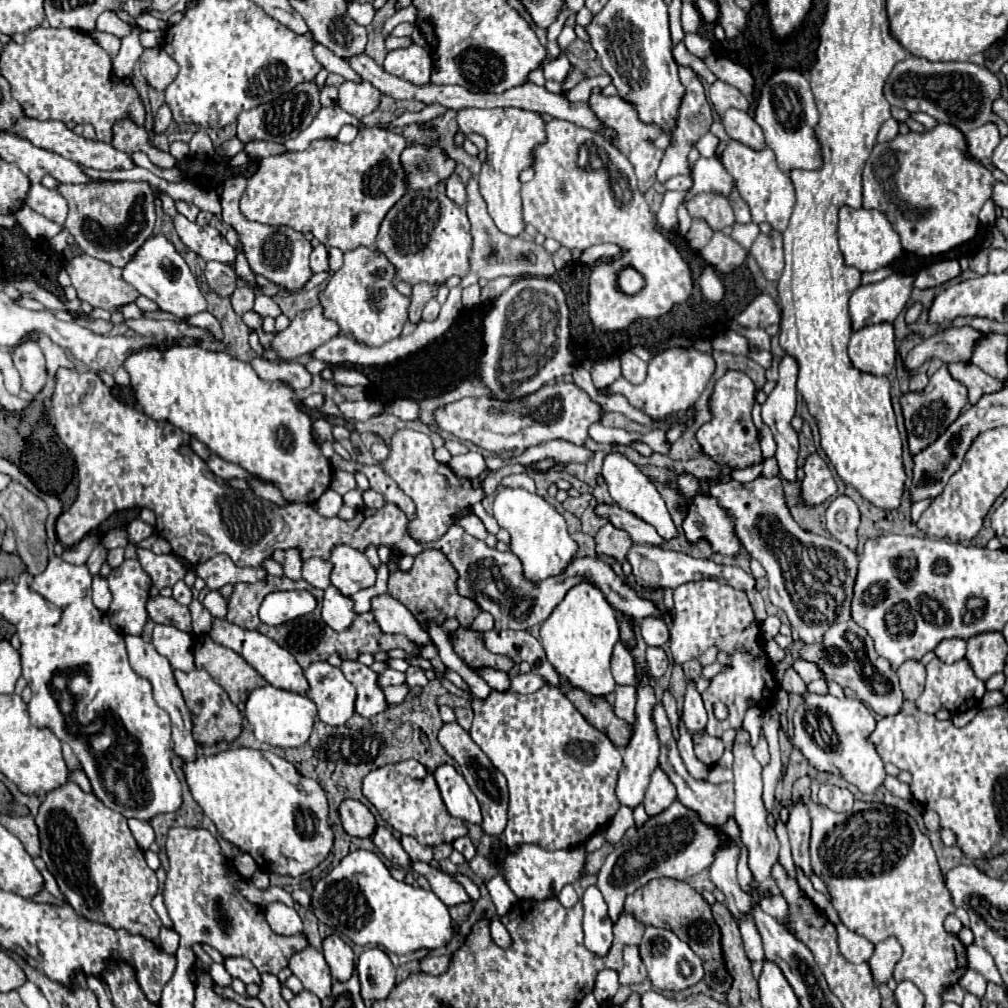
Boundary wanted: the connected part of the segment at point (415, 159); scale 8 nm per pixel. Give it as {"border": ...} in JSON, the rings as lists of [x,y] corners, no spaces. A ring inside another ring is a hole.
{"border":[[[438,142],[408,144],[400,154],[402,168],[406,172],[406,186],[410,190],[428,190],[450,178],[456,160],[446,154]]]}

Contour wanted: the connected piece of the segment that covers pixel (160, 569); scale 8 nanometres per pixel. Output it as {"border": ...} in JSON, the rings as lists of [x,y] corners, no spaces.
{"border":[[[138,548],[138,560],[144,568],[144,572],[152,578],[152,584],[156,588],[164,586],[174,586],[178,580],[184,578],[186,568],[176,560],[176,556],[164,556],[164,554],[154,554],[150,550]]]}

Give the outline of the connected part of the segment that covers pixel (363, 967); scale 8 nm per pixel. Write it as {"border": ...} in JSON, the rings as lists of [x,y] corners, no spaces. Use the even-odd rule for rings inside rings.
{"border":[[[368,948],[358,956],[356,974],[364,1000],[386,1000],[396,986],[396,968],[380,948]]]}

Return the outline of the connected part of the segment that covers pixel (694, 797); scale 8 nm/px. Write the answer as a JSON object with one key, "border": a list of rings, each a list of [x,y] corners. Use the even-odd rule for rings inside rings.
{"border":[[[656,704],[656,708],[654,708],[654,722],[656,722],[658,738],[660,738],[660,766],[662,766],[662,770],[666,770],[668,778],[674,782],[674,786],[678,790],[678,800],[684,806],[696,810],[700,814],[702,822],[710,822],[710,824],[722,824],[722,822],[726,822],[726,818],[730,814],[734,814],[734,782],[710,784],[710,782],[698,782],[698,780],[690,778],[686,766],[682,766],[682,758],[678,754],[676,740],[672,736],[670,722],[666,718],[666,712],[664,712],[662,704]]]}

